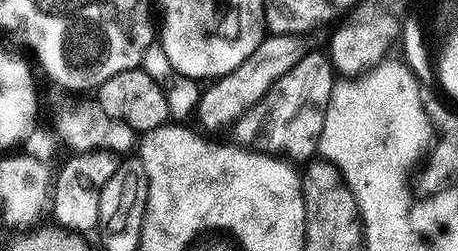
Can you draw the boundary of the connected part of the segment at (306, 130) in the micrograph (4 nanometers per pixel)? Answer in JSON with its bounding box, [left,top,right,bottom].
[230,51,334,163]

